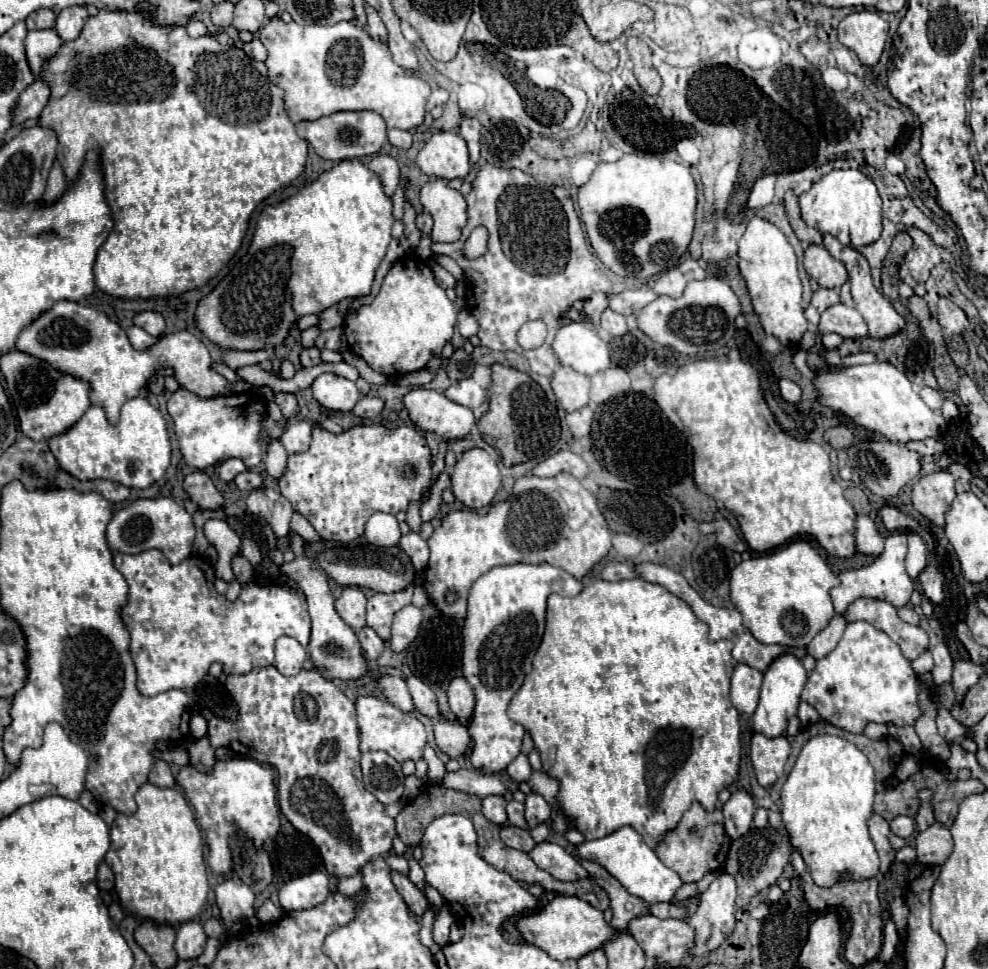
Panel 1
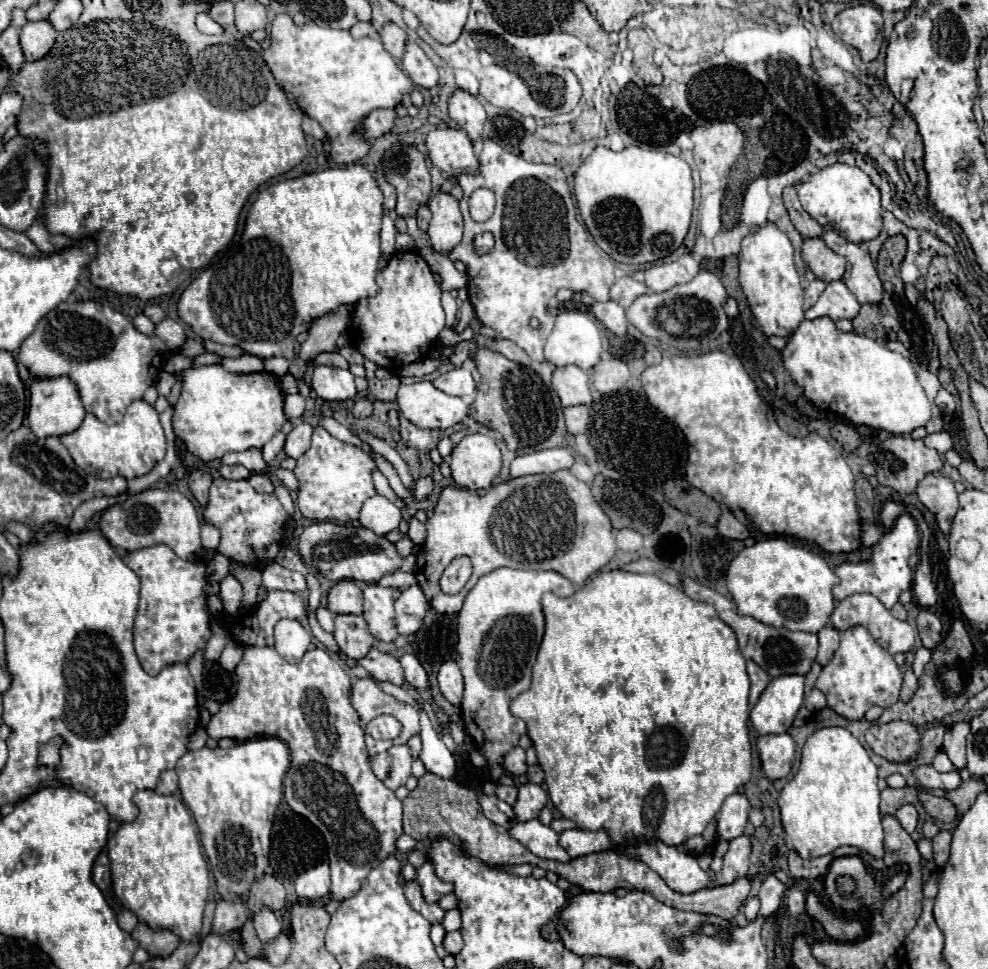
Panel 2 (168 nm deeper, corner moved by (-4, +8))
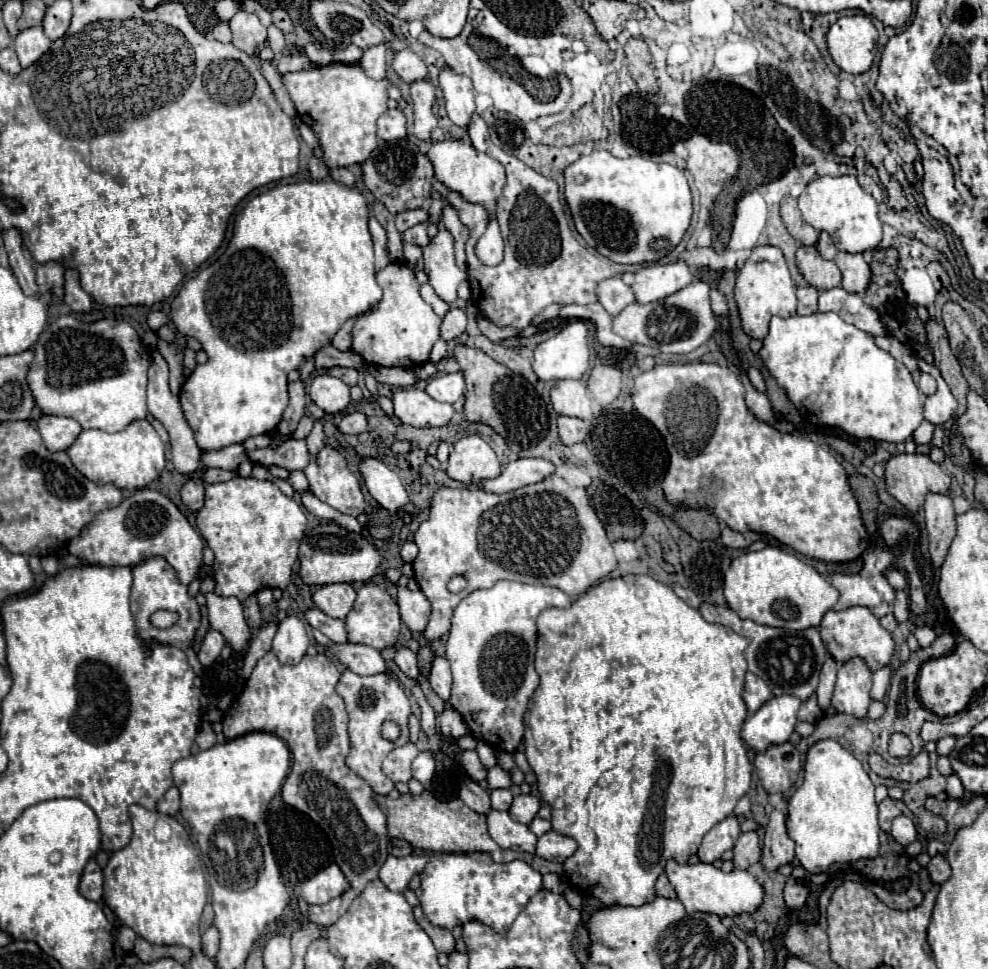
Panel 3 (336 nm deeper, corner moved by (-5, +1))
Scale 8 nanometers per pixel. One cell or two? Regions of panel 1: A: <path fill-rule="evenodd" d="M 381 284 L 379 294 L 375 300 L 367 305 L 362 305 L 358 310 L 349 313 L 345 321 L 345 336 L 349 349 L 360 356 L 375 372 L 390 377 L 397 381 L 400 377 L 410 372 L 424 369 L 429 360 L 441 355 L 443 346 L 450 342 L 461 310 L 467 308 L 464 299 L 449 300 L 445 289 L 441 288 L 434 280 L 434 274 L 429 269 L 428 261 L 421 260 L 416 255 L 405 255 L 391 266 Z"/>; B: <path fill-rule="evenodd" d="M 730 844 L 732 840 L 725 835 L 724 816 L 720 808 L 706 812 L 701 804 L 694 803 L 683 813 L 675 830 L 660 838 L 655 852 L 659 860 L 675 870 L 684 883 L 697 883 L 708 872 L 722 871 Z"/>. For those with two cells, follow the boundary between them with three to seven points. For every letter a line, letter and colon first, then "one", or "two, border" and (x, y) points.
A: one
B: one

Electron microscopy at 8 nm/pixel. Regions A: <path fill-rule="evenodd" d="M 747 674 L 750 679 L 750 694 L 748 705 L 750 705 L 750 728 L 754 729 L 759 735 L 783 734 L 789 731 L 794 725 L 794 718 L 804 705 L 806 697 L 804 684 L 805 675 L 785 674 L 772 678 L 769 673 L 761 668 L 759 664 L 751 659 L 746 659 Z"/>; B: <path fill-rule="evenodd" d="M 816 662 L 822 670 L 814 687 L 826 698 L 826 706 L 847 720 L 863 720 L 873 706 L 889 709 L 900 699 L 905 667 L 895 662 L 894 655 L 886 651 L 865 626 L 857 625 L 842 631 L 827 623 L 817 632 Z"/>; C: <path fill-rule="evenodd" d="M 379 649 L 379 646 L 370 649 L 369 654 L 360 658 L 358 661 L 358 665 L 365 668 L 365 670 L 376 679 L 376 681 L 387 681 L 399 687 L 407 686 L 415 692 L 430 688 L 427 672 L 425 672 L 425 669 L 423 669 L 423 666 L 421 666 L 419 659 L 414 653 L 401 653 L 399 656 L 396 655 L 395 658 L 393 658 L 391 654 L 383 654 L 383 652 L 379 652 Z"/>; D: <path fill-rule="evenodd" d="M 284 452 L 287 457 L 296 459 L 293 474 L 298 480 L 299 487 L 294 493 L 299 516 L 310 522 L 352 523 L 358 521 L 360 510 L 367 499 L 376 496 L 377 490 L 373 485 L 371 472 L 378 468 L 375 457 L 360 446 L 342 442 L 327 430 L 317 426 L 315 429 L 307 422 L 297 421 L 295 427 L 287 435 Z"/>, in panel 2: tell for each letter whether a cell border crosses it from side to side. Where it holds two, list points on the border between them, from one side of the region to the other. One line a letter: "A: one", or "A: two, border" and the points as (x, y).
A: two, border (772, 678), (760, 693), (751, 708)
B: two, border (840, 633), (836, 649), (828, 662), (822, 667)
C: two, border (399, 656), (399, 663), (406, 685)
D: two, border (313, 428), (309, 447), (296, 459)

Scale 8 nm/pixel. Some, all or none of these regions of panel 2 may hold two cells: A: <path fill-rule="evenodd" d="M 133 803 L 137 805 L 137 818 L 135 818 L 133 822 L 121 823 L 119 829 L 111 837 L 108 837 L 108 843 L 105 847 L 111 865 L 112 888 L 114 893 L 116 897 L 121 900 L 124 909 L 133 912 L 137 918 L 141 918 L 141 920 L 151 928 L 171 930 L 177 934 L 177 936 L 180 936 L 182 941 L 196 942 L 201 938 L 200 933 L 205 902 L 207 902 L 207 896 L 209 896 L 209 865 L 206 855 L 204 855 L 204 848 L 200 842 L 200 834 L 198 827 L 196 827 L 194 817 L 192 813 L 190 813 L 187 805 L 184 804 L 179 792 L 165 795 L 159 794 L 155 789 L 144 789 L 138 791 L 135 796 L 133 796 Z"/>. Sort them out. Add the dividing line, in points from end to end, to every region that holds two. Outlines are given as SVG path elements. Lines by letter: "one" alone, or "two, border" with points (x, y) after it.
A: one

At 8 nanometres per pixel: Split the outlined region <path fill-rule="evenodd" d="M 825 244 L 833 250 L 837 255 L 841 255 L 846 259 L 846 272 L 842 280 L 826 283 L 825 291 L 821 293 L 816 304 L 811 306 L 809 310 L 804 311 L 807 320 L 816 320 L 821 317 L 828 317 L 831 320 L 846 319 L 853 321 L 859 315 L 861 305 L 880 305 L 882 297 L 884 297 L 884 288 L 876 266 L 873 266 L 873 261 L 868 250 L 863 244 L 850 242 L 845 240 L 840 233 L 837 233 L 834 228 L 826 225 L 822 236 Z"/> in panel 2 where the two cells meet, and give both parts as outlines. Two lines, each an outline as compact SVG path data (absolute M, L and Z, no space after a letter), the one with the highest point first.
M829 225L824 227L822 238L833 252L845 257L847 267L842 281L857 297L859 304L880 305L884 297L883 283L863 244L845 240Z
M842 280L826 283L816 304L804 311L807 320L828 317L831 320L846 319L853 321L859 315L861 305L857 297Z

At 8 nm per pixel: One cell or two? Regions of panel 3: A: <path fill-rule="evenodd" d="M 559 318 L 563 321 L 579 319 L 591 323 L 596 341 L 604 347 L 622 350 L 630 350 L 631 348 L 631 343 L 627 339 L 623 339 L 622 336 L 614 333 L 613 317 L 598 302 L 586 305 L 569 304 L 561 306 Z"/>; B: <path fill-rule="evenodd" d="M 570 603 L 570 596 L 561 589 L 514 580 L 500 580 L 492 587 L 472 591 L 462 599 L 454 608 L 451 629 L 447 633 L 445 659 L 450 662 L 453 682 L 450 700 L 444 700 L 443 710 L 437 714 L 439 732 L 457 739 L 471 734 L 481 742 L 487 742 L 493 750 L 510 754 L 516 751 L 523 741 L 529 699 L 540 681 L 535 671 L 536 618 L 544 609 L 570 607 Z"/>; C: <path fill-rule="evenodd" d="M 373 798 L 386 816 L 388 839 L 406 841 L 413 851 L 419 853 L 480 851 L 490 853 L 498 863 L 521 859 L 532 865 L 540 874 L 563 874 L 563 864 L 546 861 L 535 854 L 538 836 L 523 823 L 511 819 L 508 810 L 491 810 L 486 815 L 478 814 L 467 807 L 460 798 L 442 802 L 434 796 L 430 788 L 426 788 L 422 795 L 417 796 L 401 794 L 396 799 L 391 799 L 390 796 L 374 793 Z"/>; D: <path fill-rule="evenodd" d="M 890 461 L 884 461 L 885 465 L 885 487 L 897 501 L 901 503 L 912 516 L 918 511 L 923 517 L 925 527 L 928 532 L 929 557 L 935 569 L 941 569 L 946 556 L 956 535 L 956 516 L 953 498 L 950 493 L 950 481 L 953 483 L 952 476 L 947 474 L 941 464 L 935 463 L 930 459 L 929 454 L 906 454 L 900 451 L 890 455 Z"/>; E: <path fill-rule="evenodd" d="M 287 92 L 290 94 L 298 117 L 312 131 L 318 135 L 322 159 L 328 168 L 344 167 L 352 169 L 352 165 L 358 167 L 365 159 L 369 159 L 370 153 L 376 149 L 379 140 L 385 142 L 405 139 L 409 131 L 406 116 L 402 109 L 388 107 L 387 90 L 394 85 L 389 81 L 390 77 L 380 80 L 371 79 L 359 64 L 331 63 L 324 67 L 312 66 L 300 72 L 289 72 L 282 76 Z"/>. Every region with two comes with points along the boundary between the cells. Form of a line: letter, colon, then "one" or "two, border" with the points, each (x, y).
A: one
B: two, border (449, 700), (448, 702), (468, 727), (469, 733)
C: two, border (485, 815), (487, 832), (496, 843), (504, 848), (519, 849), (534, 854)
D: two, border (949, 494), (931, 492), (924, 499), (921, 511)
E: two, border (389, 108), (376, 121), (376, 136), (379, 139)

